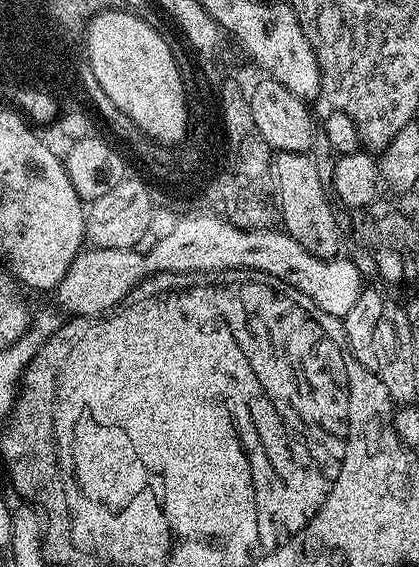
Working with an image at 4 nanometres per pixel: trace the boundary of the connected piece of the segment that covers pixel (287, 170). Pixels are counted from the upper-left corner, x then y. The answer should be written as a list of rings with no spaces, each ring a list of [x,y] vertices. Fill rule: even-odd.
[[[309,152],[278,153],[272,161],[272,172],[281,228],[312,255],[337,258],[344,230],[338,225],[336,209],[330,206],[332,197],[328,192],[327,182],[320,179],[320,171],[313,156]]]

